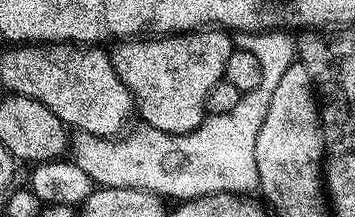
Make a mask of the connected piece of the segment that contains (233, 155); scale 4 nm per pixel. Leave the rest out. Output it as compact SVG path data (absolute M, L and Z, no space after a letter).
M269 29L235 32L234 43L258 57L258 62L262 64L262 82L258 84L258 89L243 92L238 105L234 105L230 113L207 116L185 135L162 133L162 129L147 125L140 125L137 131L129 130L123 137L91 135L81 131L70 139L72 162L78 165L78 169L90 173L93 184L146 189L172 201L197 199L199 195L223 191L255 192L260 186L260 178L258 161L250 157L250 149L255 148L258 141L258 133L262 129L262 121L266 121L266 109L270 109L270 97L274 97L278 80L292 63L297 62L298 39L287 30Z

